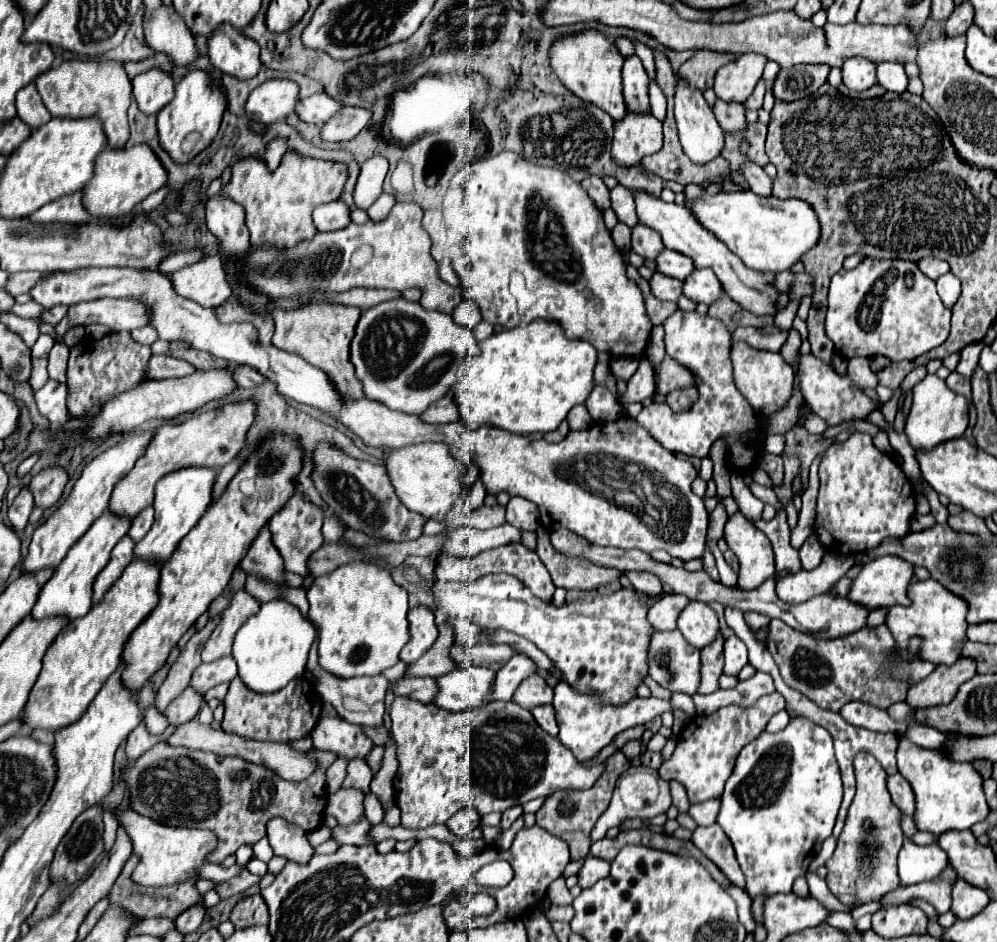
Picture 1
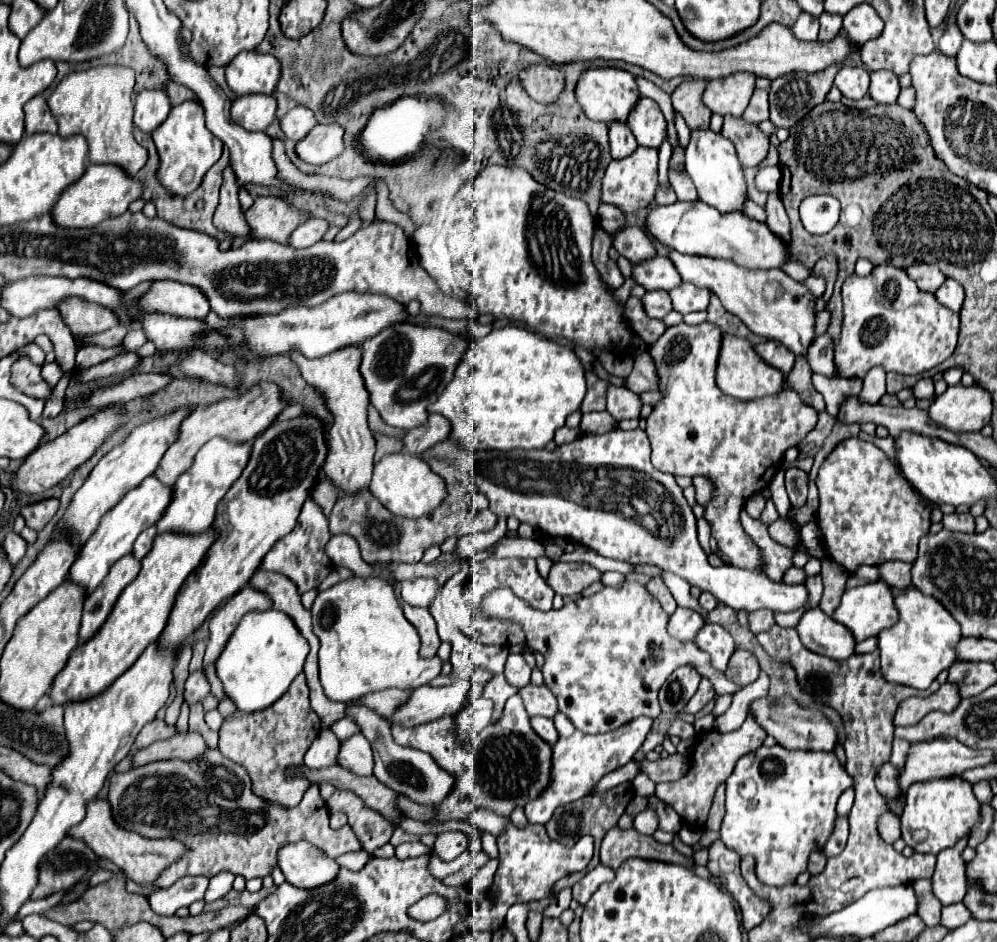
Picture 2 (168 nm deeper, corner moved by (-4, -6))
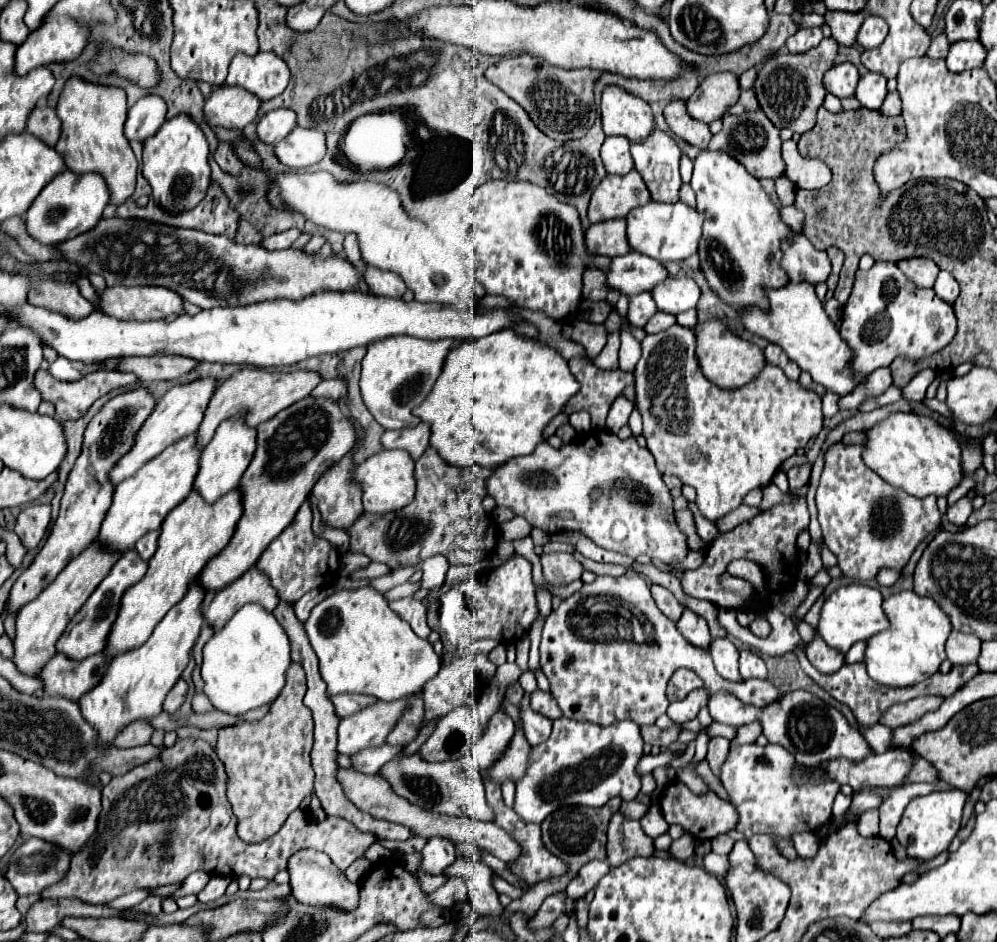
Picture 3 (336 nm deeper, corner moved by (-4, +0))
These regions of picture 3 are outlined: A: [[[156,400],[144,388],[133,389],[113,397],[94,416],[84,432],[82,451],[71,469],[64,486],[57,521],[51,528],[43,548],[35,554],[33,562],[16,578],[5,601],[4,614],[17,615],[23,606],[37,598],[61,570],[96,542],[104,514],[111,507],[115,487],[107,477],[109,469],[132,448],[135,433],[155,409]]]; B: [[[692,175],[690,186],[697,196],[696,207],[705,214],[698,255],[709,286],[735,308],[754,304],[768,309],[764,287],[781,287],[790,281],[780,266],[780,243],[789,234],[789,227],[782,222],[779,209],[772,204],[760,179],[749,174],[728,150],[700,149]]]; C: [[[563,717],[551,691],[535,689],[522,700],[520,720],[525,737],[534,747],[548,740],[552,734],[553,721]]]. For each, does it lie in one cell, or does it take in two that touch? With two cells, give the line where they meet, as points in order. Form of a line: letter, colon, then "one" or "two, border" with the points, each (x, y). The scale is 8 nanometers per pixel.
A: one
B: one
C: two, border (528, 697), (529, 706), (552, 721)

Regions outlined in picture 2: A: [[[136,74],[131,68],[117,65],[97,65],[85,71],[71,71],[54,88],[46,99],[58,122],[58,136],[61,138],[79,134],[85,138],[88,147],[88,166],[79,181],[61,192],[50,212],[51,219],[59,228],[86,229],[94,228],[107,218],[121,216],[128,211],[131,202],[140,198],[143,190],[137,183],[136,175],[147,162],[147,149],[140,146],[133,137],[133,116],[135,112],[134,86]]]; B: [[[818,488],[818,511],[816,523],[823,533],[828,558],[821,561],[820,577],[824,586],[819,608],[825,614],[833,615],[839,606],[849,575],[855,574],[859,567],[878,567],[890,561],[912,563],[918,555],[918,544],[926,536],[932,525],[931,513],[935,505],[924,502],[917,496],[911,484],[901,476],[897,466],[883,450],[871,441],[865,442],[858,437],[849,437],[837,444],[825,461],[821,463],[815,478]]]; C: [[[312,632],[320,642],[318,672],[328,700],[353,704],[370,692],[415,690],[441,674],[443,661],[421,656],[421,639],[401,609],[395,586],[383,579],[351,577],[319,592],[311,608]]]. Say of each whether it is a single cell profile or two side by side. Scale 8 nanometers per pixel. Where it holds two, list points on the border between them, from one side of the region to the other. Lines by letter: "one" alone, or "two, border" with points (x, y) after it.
A: two, border (88, 163), (111, 163), (121, 168), (128, 175), (135, 177)
B: two, border (828, 557), (839, 563), (850, 574)
C: one

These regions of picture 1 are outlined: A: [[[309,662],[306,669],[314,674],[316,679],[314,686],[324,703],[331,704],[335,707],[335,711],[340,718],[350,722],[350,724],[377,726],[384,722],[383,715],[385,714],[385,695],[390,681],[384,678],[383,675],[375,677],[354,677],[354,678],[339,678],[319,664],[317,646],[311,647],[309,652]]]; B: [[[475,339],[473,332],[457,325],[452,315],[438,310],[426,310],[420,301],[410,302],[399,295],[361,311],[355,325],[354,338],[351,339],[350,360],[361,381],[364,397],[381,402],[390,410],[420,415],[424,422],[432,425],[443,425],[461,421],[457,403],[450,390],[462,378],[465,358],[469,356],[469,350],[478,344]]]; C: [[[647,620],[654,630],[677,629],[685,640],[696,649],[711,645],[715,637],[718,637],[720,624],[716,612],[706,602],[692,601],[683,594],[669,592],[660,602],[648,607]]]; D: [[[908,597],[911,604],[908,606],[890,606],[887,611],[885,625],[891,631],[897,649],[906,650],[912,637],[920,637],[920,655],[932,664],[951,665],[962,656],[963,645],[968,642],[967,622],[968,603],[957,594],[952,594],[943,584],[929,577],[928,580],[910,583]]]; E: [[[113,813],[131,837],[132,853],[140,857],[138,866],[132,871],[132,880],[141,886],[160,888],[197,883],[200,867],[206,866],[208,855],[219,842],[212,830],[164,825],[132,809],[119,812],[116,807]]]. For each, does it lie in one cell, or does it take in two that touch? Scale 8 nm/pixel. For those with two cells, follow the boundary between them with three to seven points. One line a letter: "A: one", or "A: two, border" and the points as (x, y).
A: one
B: two, border (449, 393), (437, 399), (420, 415)
C: two, border (689, 599), (675, 620), (676, 628)
D: one
E: one

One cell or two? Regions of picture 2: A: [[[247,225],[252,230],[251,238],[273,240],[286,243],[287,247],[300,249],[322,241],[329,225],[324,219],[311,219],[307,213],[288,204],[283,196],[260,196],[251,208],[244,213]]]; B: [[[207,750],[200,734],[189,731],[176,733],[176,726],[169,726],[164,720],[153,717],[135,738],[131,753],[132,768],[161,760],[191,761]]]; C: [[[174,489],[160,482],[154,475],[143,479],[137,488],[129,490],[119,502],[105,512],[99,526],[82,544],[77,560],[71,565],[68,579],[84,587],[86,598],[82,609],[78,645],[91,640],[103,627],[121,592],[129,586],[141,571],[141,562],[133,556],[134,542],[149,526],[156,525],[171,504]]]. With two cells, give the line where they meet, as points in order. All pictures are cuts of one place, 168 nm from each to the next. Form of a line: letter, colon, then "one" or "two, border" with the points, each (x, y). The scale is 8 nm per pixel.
A: two, border (310, 218), (299, 223), (290, 233), (286, 242)
B: two, border (175, 734), (165, 739), (154, 741), (146, 747), (133, 750)
C: two, border (131, 553), (126, 553), (118, 559), (110, 567), (100, 584), (86, 594)

